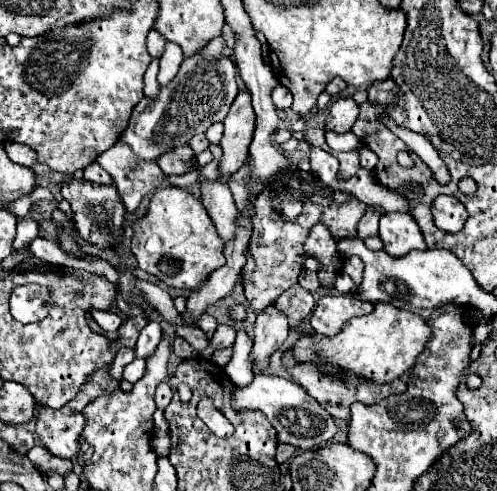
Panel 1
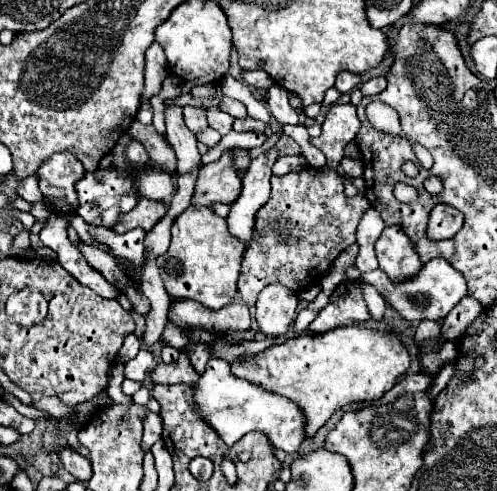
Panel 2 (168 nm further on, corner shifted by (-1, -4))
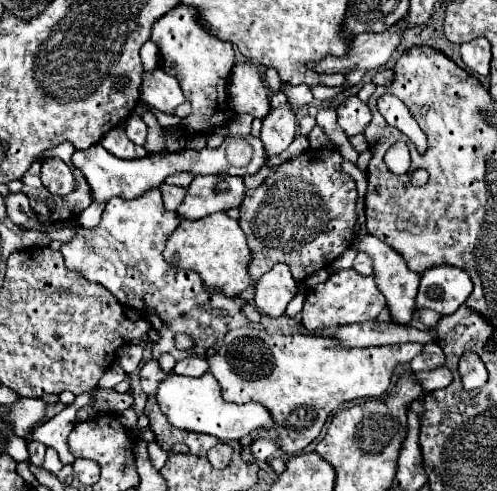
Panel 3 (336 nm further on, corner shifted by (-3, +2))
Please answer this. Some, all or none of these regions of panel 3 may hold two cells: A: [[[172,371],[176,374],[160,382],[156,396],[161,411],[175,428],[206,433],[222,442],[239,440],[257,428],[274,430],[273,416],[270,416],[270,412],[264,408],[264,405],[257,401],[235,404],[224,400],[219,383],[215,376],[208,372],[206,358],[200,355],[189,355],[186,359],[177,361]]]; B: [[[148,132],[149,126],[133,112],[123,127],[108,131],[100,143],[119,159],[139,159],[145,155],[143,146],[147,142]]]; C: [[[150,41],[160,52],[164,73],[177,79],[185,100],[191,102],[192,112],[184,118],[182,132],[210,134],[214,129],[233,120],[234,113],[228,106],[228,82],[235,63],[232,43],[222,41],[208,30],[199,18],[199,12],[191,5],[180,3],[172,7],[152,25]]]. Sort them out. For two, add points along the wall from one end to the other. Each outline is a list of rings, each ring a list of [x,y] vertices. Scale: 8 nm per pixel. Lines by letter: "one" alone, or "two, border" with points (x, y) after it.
A: two, border (207, 372), (205, 371), (199, 376), (175, 374)
B: two, border (123, 127), (126, 136), (142, 147)
C: one

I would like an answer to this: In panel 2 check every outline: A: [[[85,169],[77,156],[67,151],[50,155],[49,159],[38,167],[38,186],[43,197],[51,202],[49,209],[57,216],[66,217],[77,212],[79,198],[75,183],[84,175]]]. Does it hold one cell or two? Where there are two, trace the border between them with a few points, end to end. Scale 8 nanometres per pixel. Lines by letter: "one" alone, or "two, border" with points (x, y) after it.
A: one

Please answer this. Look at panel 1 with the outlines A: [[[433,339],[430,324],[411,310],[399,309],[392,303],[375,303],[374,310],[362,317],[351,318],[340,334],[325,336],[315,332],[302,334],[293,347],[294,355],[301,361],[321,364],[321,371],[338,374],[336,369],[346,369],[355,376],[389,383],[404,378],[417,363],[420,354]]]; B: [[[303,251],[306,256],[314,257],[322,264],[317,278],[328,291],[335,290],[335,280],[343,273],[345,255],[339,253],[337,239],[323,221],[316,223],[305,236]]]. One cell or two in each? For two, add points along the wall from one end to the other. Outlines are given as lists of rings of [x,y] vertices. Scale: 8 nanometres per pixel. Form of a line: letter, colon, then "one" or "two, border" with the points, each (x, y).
A: one
B: one

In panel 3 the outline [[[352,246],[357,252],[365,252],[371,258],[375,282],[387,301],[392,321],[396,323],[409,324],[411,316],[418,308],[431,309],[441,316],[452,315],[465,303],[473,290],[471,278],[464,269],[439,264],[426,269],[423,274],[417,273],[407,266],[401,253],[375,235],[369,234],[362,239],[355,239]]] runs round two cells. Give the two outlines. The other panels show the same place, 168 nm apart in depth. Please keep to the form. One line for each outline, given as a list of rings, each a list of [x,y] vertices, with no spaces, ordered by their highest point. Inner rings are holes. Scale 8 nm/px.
[[[369,234],[362,239],[355,239],[352,246],[357,252],[365,252],[371,258],[375,282],[387,301],[392,321],[409,324],[412,319],[411,316],[417,309],[416,297],[422,274],[411,270],[401,253],[391,248],[391,245],[388,245],[385,241],[379,240],[375,235]]]
[[[433,265],[423,272],[416,308],[431,309],[441,316],[452,315],[468,299],[473,285],[468,273],[454,265]]]

